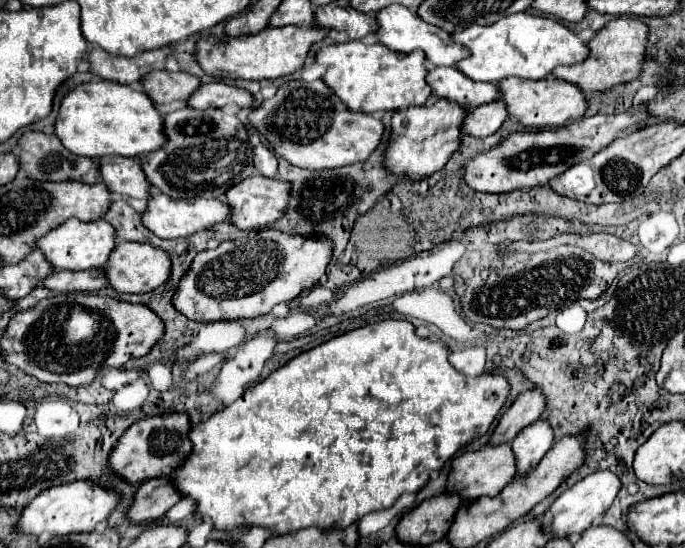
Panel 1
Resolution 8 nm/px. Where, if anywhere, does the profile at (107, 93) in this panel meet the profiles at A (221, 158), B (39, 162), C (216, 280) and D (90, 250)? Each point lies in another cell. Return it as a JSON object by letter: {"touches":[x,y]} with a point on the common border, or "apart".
{"A":{"touches":[163,143]},"B":{"touches":[72,152]},"C":"apart","D":"apart"}

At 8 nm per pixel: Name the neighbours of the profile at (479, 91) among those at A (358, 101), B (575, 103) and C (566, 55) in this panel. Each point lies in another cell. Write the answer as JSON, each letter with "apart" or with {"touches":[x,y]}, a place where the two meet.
{"A":{"touches":[428,84]},"B":{"touches":[500,90]},"C":{"touches":[471,77]}}

